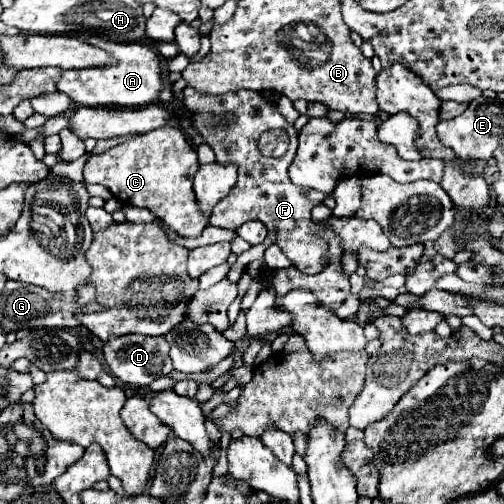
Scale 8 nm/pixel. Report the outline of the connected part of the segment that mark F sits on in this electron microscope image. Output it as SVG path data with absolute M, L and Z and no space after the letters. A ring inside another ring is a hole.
M186 87L184 107L192 115L194 129L200 133L204 143L214 149L216 163L220 165L234 163L238 167L238 181L230 189L230 193L214 207L210 225L236 231L246 221L252 221L252 219L262 221L268 231L276 233L274 243L282 249L282 253L292 261L292 265L298 271L302 273L320 271L320 267L324 267L324 243L312 237L318 223L310 219L310 211L314 205L323 203L326 195L313 189L298 187L290 181L288 167L292 163L292 157L296 155L298 131L280 115L278 105L272 101L266 101L256 91L236 91L228 95L200 95L192 87ZM268 129L284 129L290 135L288 155L280 159L268 159L260 155L256 143L260 133ZM311 195L316 197L314 203L310 203Z

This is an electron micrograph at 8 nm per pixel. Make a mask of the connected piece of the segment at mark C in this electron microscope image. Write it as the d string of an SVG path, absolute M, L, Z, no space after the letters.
M164 125L150 133L130 137L100 155L92 155L84 165L84 179L88 183L100 183L108 187L110 193L124 205L150 209L178 235L198 237L208 221L204 219L204 215L200 215L192 191L196 169L196 151L190 147L184 131Z

